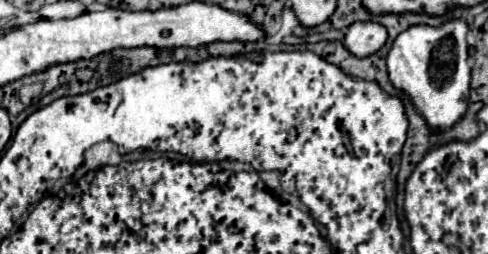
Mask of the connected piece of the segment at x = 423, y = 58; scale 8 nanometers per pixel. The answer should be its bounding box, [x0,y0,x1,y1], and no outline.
[388,19,470,129]

